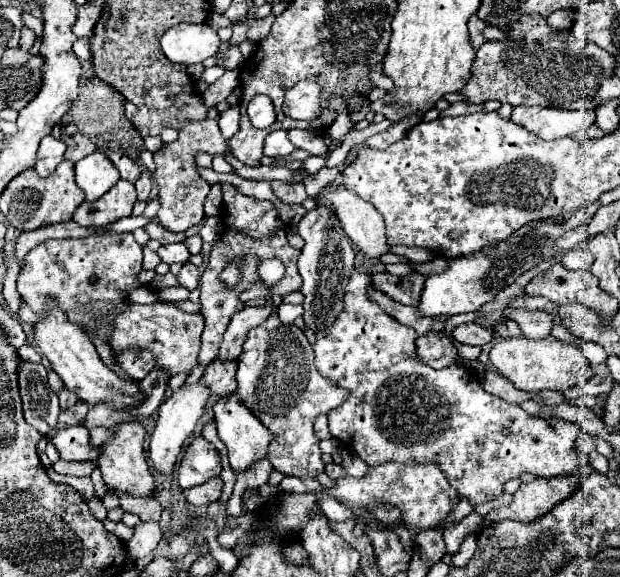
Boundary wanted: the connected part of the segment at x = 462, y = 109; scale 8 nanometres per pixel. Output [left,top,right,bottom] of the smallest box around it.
[440,101,483,118]

